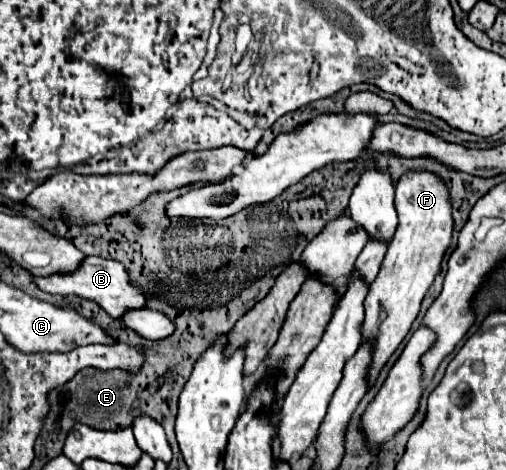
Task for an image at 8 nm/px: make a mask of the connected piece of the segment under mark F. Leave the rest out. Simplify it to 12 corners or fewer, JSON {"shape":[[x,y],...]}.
{"shape":[[432,171],[398,179],[400,221],[364,301],[370,385],[410,331],[454,229]]}

